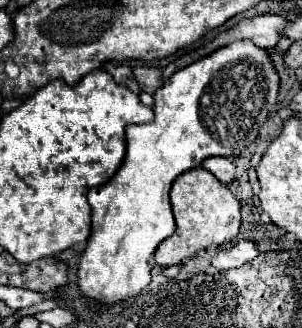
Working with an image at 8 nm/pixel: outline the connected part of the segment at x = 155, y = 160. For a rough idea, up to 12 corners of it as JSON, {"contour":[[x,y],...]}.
{"contour":[[238,41],[176,71],[88,193],[86,301],[148,287],[168,197],[250,147],[280,79]]}

